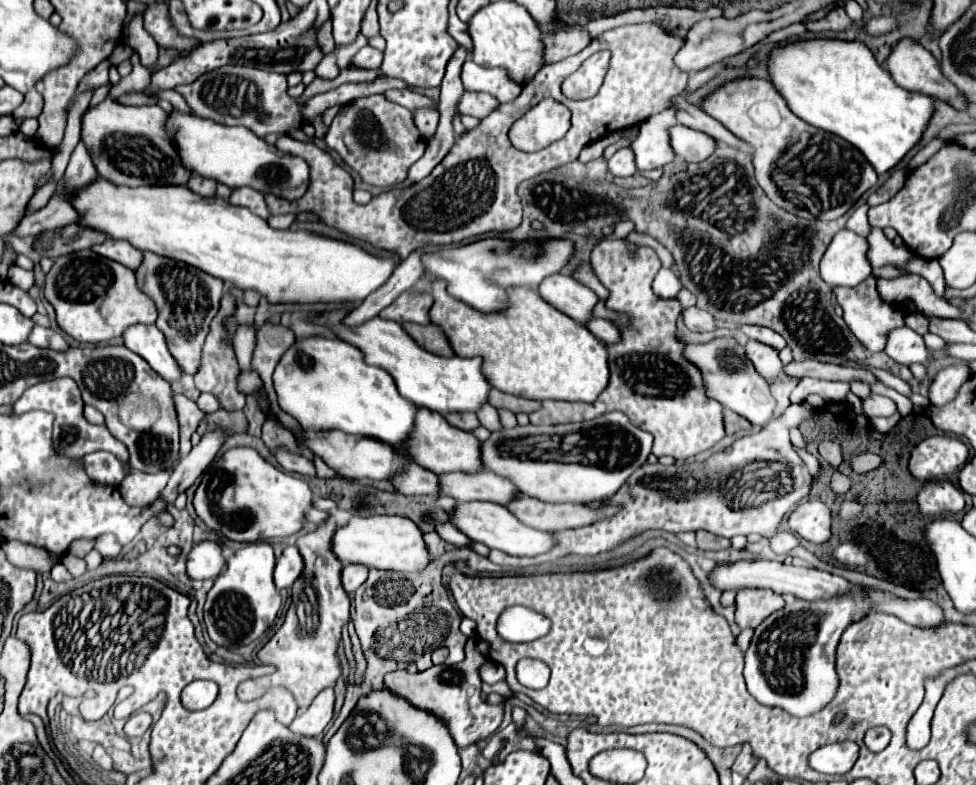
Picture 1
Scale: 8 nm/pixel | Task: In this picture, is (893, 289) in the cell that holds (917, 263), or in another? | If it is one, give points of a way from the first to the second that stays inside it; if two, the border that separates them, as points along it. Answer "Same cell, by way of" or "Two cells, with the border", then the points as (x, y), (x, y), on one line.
Two cells, with the border (910, 274), (922, 276), (923, 278), (925, 278), (925, 280), (927, 280), (927, 282), (929, 282), (935, 294), (939, 298), (946, 298)

